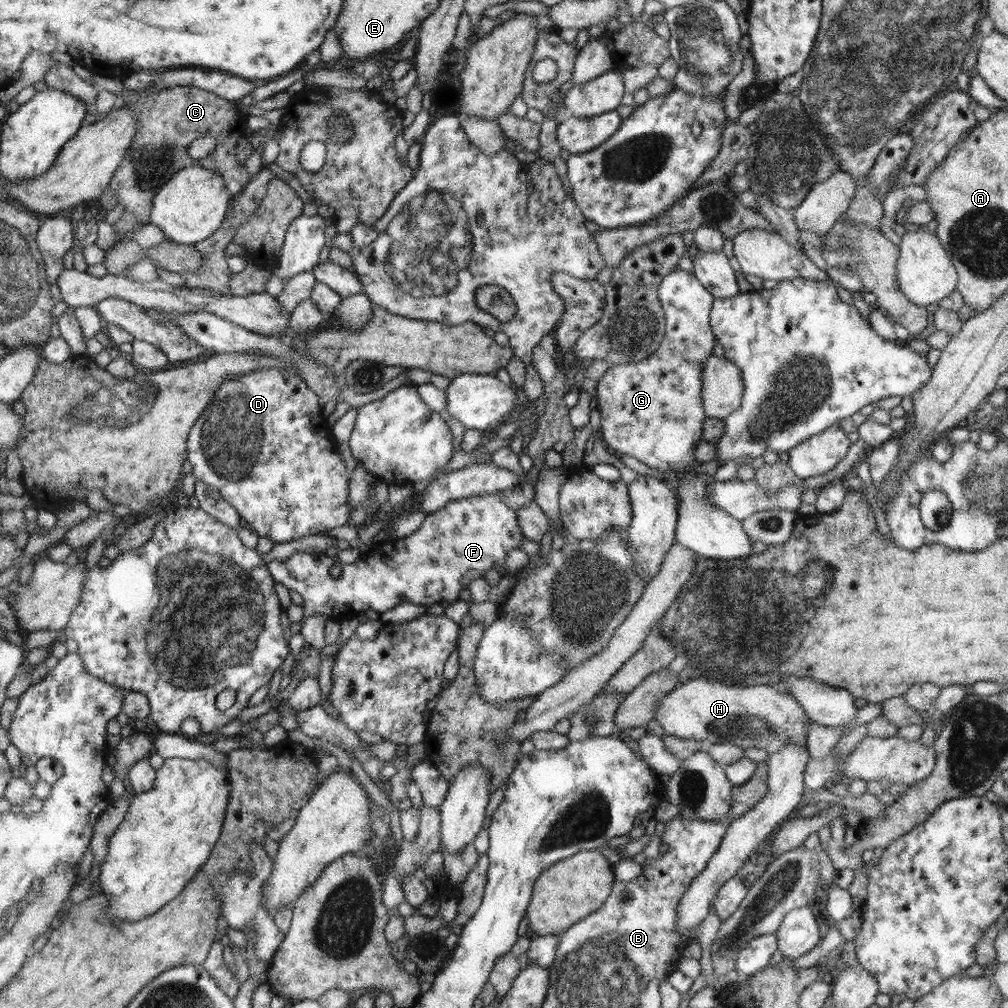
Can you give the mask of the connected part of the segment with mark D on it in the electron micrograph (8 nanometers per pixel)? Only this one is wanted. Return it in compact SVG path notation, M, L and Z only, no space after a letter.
M268 368L256 369L238 377L232 377L222 383L216 395L212 397L210 405L204 409L202 415L196 420L190 430L187 439L187 459L192 464L192 473L196 481L202 481L210 488L216 489L224 501L229 503L238 515L242 517L244 526L248 527L258 536L267 536L276 543L290 542L302 536L310 534L323 534L325 530L331 530L336 526L342 526L348 523L351 510L347 506L349 500L349 480L351 474L348 473L344 460L339 452L335 450L334 436L331 427L327 424L327 418L324 416L323 404L313 390L304 382L304 380L295 373L290 373L288 369Z

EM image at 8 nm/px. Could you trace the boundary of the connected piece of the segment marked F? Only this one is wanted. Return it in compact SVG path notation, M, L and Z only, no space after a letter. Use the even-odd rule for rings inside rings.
M499 490L498 492L494 492L492 494L479 494L478 496L470 496L470 498L462 498L447 502L447 504L443 508L440 508L440 510L434 513L428 513L426 519L424 519L423 523L420 525L420 528L415 530L412 534L410 534L410 536L401 539L381 537L372 543L369 554L359 556L358 560L355 560L350 564L339 562L336 556L330 557L322 551L311 553L299 551L298 553L293 553L285 562L277 559L270 561L267 564L267 569L270 571L270 574L275 582L279 582L282 586L285 586L288 589L295 590L298 594L300 594L300 596L302 596L303 605L301 607L303 608L303 619L300 621L301 624L305 618L312 615L325 615L328 618L330 616L340 616L340 614L344 614L344 616L347 617L356 615L360 611L368 609L375 610L377 613L381 614L386 612L386 610L394 608L394 606L396 606L399 602L403 603L406 601L410 601L412 604L416 605L430 606L436 603L444 603L447 605L459 599L458 595L460 594L460 590L469 588L471 580L483 578L487 570L494 568L494 564L504 564L504 557L506 556L506 553L513 548L517 548L518 544L520 544L520 540L525 537L522 534L521 526L518 524L518 510L514 511L505 504L507 496L504 496L504 494L505 491ZM334 565L339 565L342 568L341 575L338 578L335 578L332 574L330 574L330 568Z

